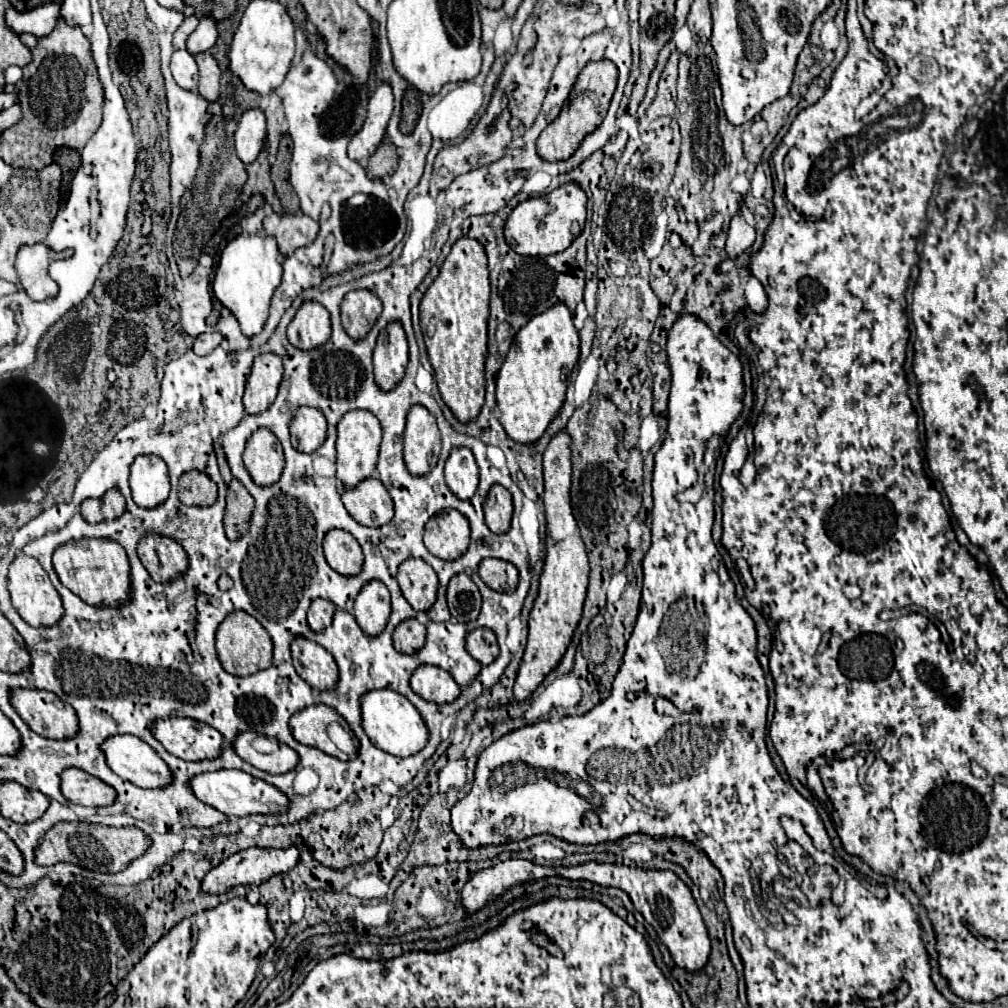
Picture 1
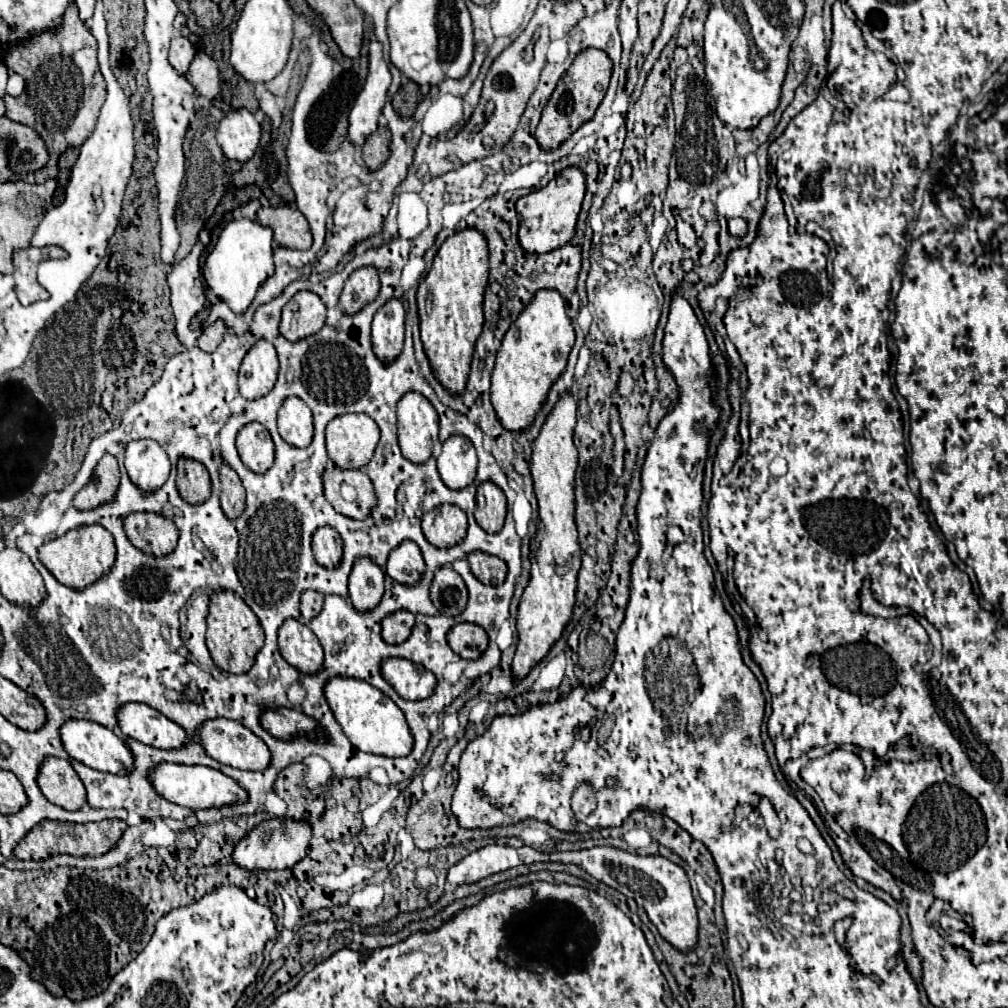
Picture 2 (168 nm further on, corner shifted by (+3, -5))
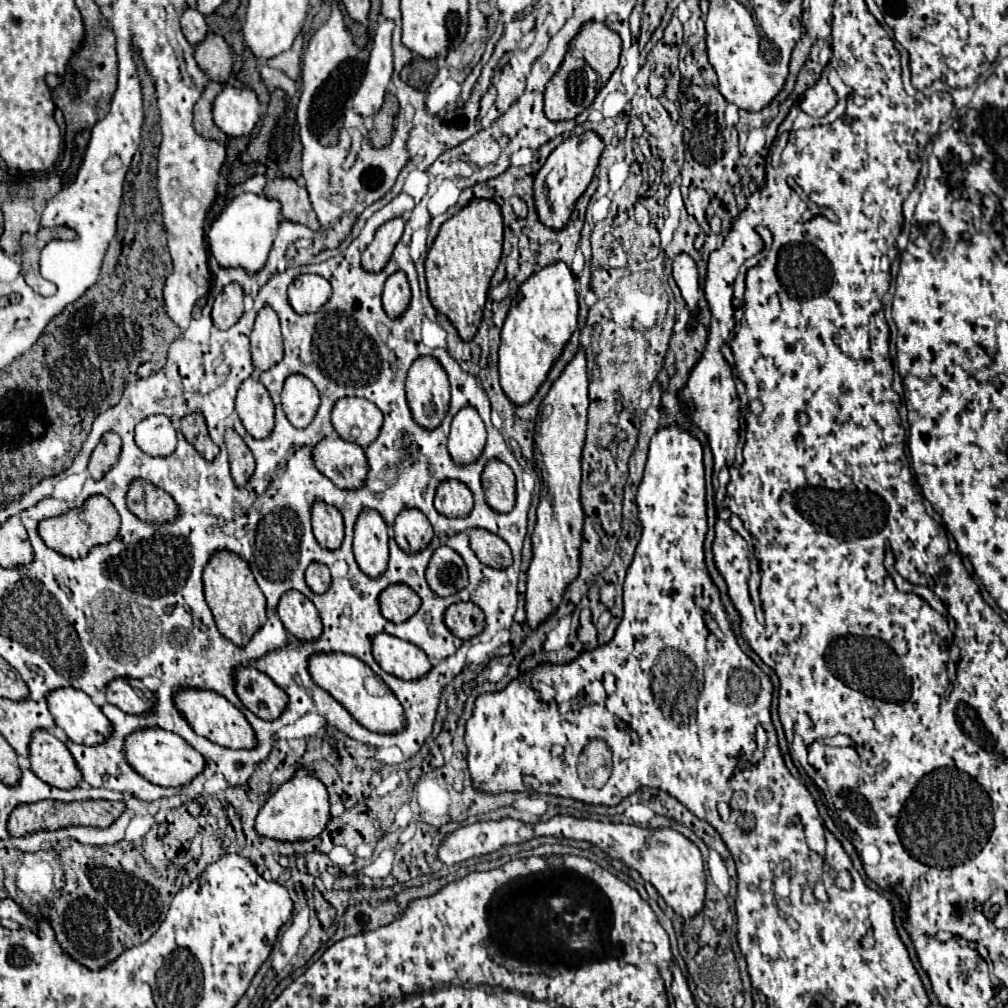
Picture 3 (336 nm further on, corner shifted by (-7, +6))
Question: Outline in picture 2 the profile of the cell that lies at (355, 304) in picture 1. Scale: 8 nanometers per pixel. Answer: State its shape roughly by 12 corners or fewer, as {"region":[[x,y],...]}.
{"region":[[375,266],[355,270],[343,288],[341,310],[359,312],[379,292]]}

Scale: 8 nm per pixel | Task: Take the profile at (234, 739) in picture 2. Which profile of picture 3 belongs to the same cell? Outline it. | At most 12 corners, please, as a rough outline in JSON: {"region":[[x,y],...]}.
{"region":[[183,689],[175,705],[197,735],[255,749],[245,715],[213,691]]}

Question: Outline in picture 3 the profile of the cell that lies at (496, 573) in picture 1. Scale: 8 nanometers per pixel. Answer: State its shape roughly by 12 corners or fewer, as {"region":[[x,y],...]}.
{"region":[[471,529],[477,559],[493,569],[511,567],[513,555],[501,537]]}

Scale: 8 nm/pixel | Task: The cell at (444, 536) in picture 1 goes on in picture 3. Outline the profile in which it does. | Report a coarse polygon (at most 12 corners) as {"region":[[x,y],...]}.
{"region":[[443,481],[435,509],[445,517],[467,517],[473,493],[459,481]]}

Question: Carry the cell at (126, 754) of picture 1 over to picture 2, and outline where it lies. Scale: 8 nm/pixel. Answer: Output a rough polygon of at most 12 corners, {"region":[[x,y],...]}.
{"region":[[67,718],[63,748],[89,768],[121,774],[127,744],[97,722]]}

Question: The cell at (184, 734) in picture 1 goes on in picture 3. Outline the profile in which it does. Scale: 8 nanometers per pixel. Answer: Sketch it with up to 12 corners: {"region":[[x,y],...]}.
{"region":[[115,679],[107,701],[125,713],[149,713],[155,693],[139,679]]}

